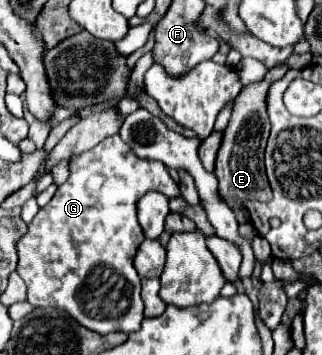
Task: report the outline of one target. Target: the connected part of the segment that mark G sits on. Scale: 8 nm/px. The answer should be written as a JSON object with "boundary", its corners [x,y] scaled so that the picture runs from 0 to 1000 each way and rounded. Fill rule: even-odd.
{"boundary":[[[370,377],[326,389],[283,423],[220,439],[214,479],[214,507],[177,530],[165,563],[102,614],[84,659],[53,682],[53,772],[84,800],[84,845],[109,868],[183,868],[307,941],[425,935],[444,907],[444,845],[438,783],[413,755],[413,721],[450,676],[425,620],[425,569],[463,535],[512,541],[525,558],[562,552],[556,524],[525,496],[512,462],[425,445]]]}

